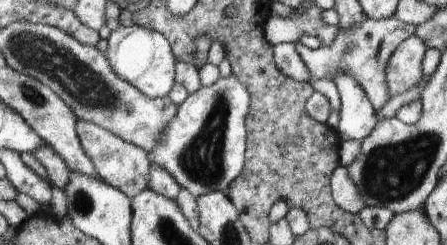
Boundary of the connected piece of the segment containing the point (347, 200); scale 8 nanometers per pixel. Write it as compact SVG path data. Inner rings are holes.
M338 166L334 173L330 176L331 194L334 203L348 213L360 213L366 203L364 199L358 195L356 185L352 183L352 179L348 177L347 168Z

